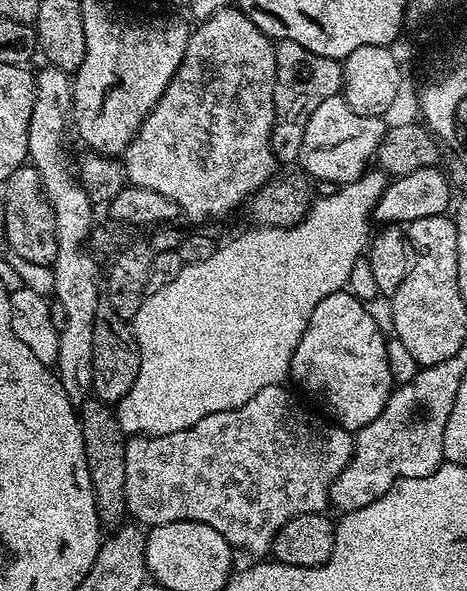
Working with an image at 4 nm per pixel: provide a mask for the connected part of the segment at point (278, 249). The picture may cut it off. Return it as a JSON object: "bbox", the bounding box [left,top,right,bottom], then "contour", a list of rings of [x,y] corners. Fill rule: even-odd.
{"bbox":[115,170,391,437],"contour":[[[382,170],[366,171],[364,176],[359,177],[355,182],[340,185],[339,190],[333,190],[330,196],[321,196],[313,205],[308,205],[307,211],[295,224],[285,227],[253,226],[250,232],[245,232],[242,236],[237,236],[234,240],[229,240],[225,245],[214,247],[211,258],[206,258],[203,262],[195,262],[181,267],[179,275],[172,282],[163,286],[163,290],[155,290],[148,293],[139,306],[139,314],[135,314],[131,321],[133,337],[137,340],[141,361],[139,362],[139,378],[135,378],[135,386],[131,386],[128,394],[115,406],[117,421],[122,432],[130,437],[135,436],[162,436],[163,434],[175,434],[175,430],[187,430],[195,426],[203,418],[207,418],[216,412],[230,412],[232,408],[242,408],[259,390],[267,386],[281,384],[290,375],[289,367],[291,358],[295,354],[295,346],[299,346],[299,338],[309,325],[311,314],[327,294],[335,294],[342,291],[348,285],[351,266],[359,259],[367,248],[367,241],[370,239],[369,220],[371,213],[381,199],[382,194],[387,190],[391,181],[388,172]]]}

